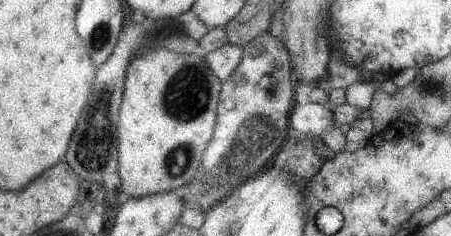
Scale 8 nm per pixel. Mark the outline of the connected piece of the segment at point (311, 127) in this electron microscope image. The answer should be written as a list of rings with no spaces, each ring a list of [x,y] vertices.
[[[306,103],[303,106],[294,106],[289,122],[292,128],[306,136],[322,137],[325,132],[335,127],[336,118],[329,106]]]

